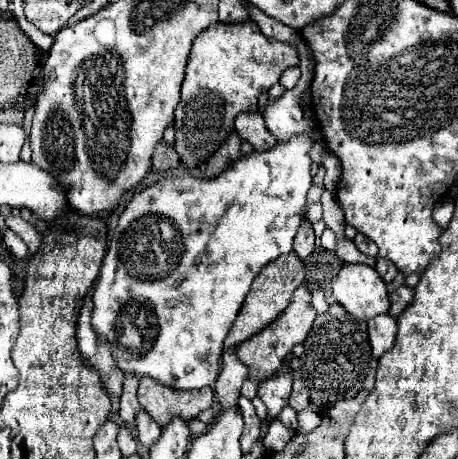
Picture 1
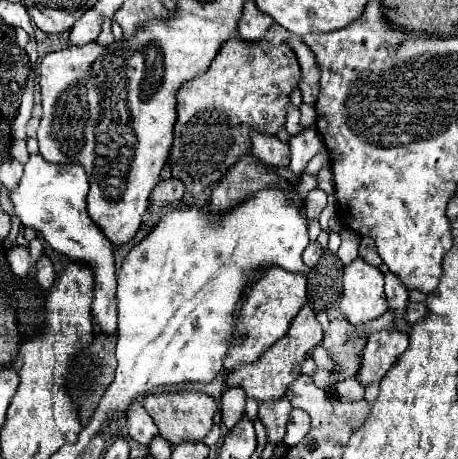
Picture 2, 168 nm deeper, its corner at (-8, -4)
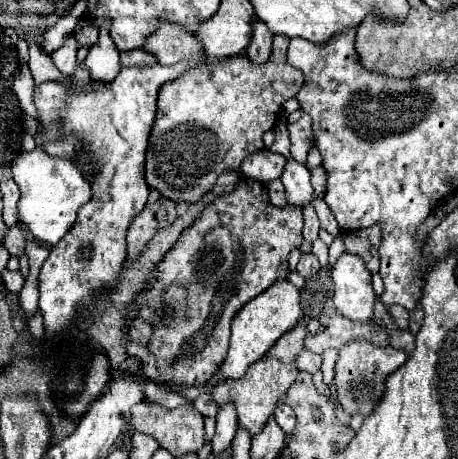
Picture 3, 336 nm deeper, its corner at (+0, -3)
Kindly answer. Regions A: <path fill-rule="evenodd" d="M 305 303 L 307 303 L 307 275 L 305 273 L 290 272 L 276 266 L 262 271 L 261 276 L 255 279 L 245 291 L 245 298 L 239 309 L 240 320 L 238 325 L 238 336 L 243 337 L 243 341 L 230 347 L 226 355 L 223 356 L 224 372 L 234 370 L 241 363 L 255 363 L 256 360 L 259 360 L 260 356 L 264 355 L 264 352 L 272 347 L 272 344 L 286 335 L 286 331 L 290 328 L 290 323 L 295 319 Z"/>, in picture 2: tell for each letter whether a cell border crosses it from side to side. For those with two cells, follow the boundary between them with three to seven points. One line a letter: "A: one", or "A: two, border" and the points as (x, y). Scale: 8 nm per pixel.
A: one

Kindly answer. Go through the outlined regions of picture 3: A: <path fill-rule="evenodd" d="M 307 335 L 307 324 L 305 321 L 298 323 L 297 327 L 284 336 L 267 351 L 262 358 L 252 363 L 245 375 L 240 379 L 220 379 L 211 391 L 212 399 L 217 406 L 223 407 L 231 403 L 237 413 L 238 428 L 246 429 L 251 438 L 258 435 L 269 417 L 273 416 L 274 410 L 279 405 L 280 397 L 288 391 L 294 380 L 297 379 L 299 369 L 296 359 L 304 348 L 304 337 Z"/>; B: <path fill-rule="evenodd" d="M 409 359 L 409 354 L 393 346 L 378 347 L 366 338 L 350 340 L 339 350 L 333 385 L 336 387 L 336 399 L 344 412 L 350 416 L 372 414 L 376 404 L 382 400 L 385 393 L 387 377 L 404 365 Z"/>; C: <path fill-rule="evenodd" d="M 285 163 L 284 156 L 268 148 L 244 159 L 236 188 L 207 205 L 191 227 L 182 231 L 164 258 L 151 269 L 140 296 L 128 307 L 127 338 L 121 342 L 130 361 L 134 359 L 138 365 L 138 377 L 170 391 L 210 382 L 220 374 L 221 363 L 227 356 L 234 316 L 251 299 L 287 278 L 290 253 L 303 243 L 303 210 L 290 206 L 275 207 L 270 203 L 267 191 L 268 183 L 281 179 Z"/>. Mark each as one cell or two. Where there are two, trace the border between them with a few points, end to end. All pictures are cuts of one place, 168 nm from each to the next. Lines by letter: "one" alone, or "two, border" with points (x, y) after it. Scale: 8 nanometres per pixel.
A: one
B: one
C: two, border (242, 175), (255, 178), (266, 184)

